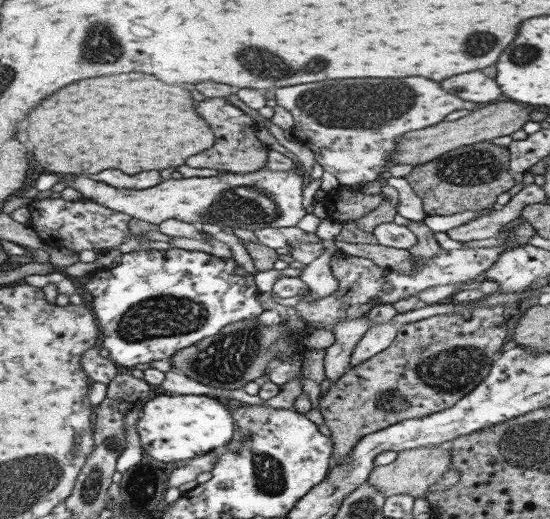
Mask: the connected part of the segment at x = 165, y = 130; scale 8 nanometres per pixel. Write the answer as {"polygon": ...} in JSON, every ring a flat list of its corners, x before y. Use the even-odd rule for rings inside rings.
{"polygon":[[123,73,123,75,111,75,111,77,93,77,93,79,83,79,77,83,71,83,63,89,59,89,55,95,51,95,49,99,41,101,27,117,27,141,33,143,33,157,37,161,37,165,41,165,43,169,51,171,51,173,99,173,103,169,119,169,121,173,139,173,143,169,155,169,155,171,163,171,169,167,179,167,183,165,187,157,201,153,205,149,209,149,215,143,215,136,211,133,211,126,201,119,195,113,191,95,187,89,177,87,177,85,165,85,163,81,151,77,151,75,143,75,143,73]]}

